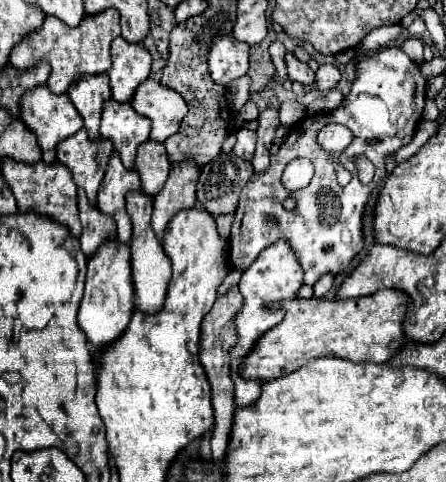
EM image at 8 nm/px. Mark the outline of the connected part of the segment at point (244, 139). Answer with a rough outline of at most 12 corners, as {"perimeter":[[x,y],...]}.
{"perimeter":[[248,129],[236,131],[232,151],[244,161],[252,161],[256,133]]}

